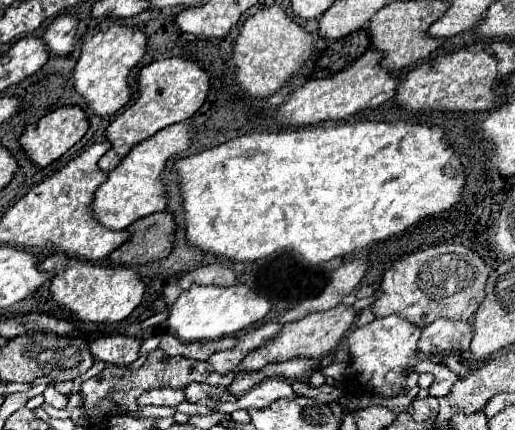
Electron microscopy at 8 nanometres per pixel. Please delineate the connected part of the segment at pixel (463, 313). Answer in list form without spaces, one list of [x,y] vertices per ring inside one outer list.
[[[444,242],[396,260],[382,278],[382,296],[374,302],[372,312],[376,318],[394,314],[420,328],[438,318],[470,320],[486,296],[486,278],[488,268],[474,250],[462,244]]]

